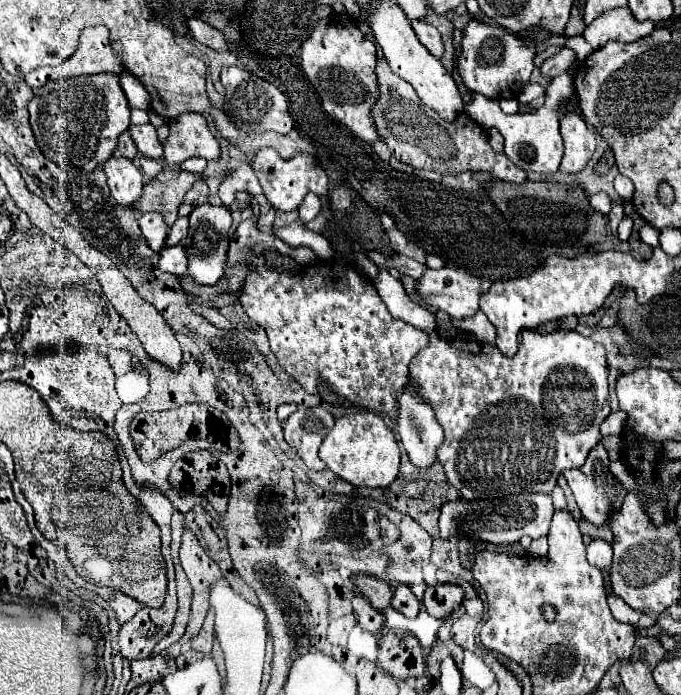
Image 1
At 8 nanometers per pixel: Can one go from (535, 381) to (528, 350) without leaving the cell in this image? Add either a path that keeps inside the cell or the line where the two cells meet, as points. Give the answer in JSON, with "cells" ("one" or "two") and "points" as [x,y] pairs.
{"cells":"one","points":[[528,366]]}

